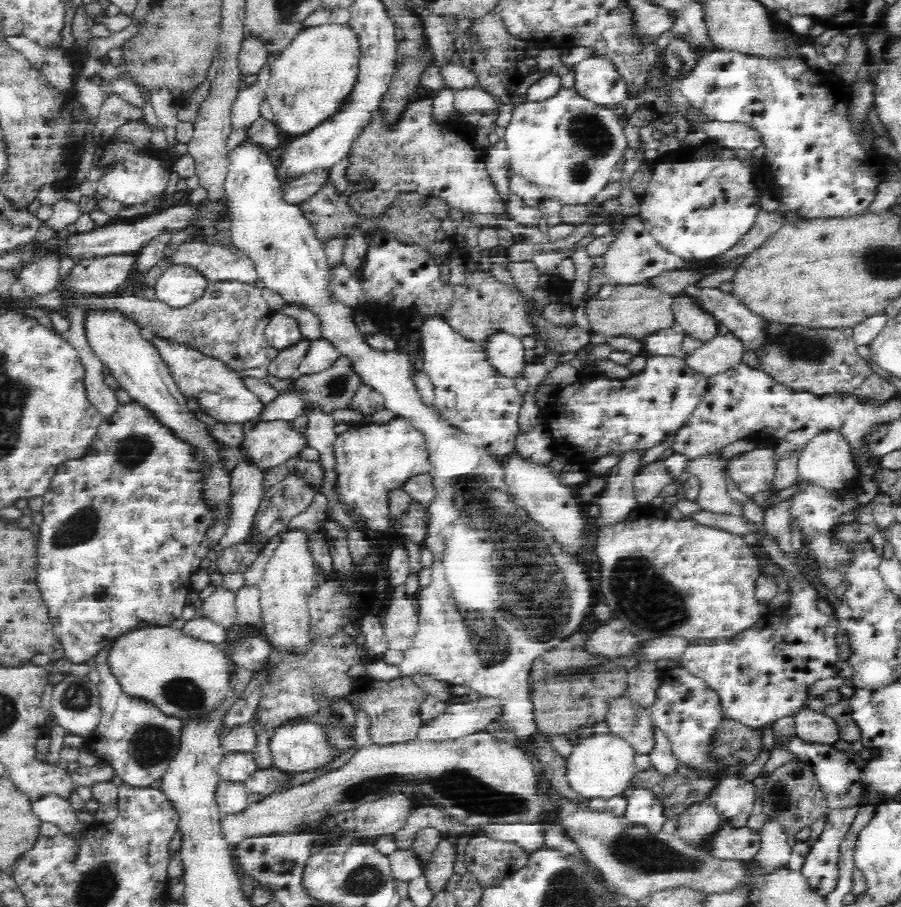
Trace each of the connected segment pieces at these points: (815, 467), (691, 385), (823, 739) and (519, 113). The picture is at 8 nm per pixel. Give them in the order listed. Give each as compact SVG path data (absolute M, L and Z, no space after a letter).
M822 430L801 450L797 462L797 476L810 484L823 486L828 490L845 488L854 477L860 477L860 472L854 467L851 446L839 430Z
M647 356L644 370L636 374L632 374L626 379L611 379L607 376L603 376L602 374L583 374L580 381L568 385L558 392L561 400L560 406L562 406L562 408L560 408L558 414L551 418L548 422L548 427L553 435L553 442L556 447L556 454L560 460L588 467L596 459L601 456L608 456L608 454L614 454L614 456L621 457L630 451L646 452L649 448L660 444L667 436L676 434L677 430L686 422L686 420L688 420L688 418L692 415L692 412L696 409L696 406L700 403L700 398L704 396L704 390L706 390L706 382L707 376L690 370L690 367L686 366L686 363L684 363L683 356Z
M808 707L802 708L795 715L795 736L812 744L834 745L840 740L836 721L823 712L819 713Z
M561 88L552 98L516 106L506 126L505 141L511 169L542 190L549 190L562 206L593 201L628 146L620 126L620 110L595 105L573 88Z

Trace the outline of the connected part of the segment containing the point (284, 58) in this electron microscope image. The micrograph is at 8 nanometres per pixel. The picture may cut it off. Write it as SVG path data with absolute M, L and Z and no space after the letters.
M325 23L304 27L271 64L265 99L273 110L275 126L289 136L308 134L340 110L358 77L360 43L350 25Z

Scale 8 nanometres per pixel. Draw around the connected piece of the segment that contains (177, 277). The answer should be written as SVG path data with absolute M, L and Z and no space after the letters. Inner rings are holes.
M185 265L170 266L156 282L156 300L173 310L180 310L199 300L208 282L200 272Z

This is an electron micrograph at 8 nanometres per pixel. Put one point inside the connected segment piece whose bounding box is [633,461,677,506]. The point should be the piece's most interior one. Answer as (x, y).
(648, 483)

